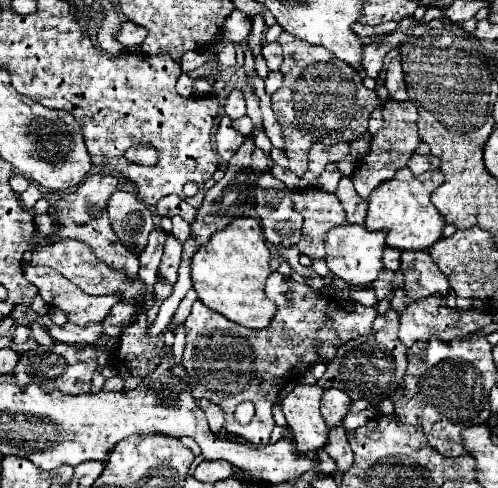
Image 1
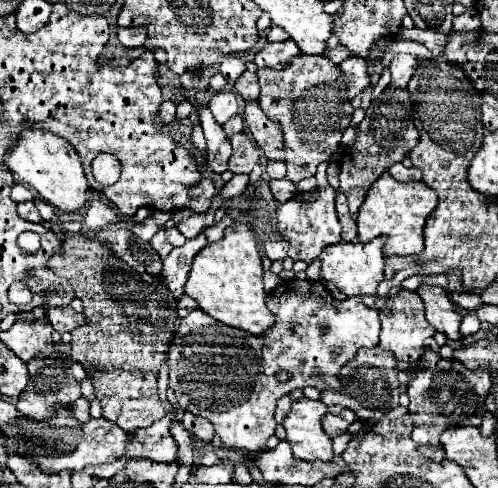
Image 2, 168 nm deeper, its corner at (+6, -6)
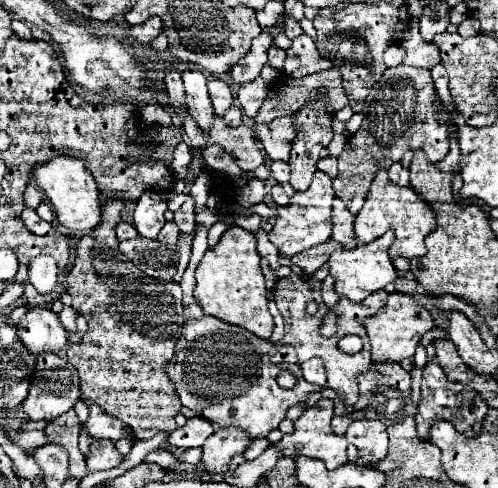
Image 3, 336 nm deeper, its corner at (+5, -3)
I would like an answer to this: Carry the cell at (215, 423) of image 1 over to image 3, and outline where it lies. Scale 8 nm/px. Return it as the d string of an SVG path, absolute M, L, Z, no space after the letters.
M204 417L188 419L188 423L182 429L172 431L166 437L166 445L178 447L178 449L190 449L190 447L202 447L202 443L214 433L212 423Z

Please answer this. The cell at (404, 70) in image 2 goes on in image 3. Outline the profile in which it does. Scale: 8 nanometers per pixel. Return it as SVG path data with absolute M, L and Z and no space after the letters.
M416 19L408 27L408 31L402 37L402 45L406 49L404 63L422 67L422 69L432 69L434 65L440 63L440 49L434 43L426 43L420 33L418 33L418 23Z

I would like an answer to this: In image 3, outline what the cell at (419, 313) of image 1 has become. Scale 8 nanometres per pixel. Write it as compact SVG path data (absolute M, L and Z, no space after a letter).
M392 293L386 305L376 315L366 317L362 325L366 327L370 339L370 355L374 363L384 363L384 361L400 363L404 359L410 359L416 351L420 337L434 327L430 313L424 307L416 305L410 295L400 295L400 293Z

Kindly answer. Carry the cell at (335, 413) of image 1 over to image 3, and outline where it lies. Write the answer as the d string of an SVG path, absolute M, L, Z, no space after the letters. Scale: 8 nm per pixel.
M334 415L332 417L332 429L334 429L334 433L336 435L344 435L346 433L346 429L348 429L348 425L352 423L354 419L352 419L352 415Z

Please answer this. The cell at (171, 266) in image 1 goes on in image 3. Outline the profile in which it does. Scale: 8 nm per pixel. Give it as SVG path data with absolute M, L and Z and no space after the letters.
M146 191L144 195L140 195L140 199L136 201L136 209L134 209L134 227L138 229L138 233L142 237L148 239L156 239L158 231L164 227L164 211L166 211L166 193L164 191Z

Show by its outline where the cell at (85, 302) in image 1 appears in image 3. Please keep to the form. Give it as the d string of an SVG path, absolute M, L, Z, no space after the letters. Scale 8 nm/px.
M64 307L62 311L60 311L60 321L62 321L62 325L64 325L64 329L68 331L68 333L76 333L76 311L72 309L72 307Z

